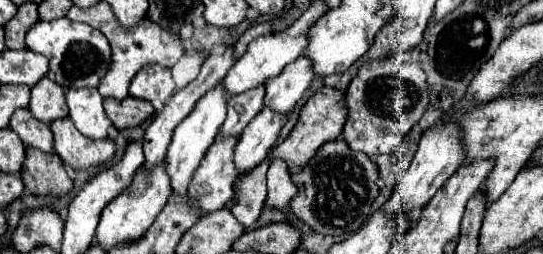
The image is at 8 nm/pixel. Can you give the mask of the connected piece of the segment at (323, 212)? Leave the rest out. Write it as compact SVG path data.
M333 140L323 144L317 154L313 156L313 160L303 168L303 172L297 172L291 176L291 180L297 186L297 196L291 200L291 208L293 214L307 224L311 230L319 232L319 234L329 234L329 236L337 236L337 238L345 238L355 234L369 218L371 214L371 204L373 200L379 196L379 168L377 164L367 158L363 152L353 152L347 142L343 140Z

